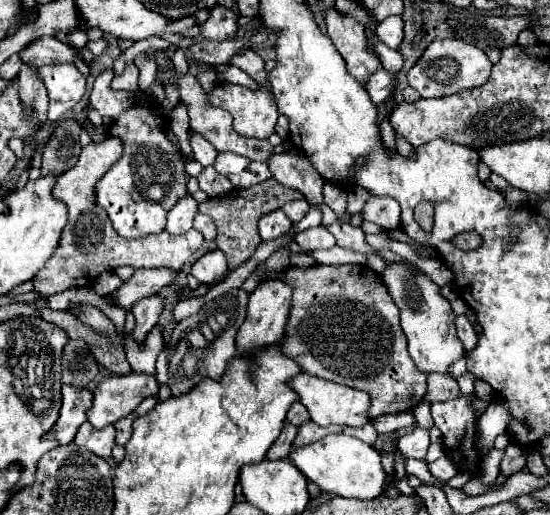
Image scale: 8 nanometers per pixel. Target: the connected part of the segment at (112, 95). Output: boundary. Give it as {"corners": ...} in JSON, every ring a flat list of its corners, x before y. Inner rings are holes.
{"corners":[[107,68,103,70,95,82,93,82,93,90,87,98,87,102,91,102,91,106,101,114,107,116,111,120,115,120,121,112,125,112,125,108,131,108,133,104,133,94,125,92,125,90,111,90,109,82,113,80,113,70]]}

